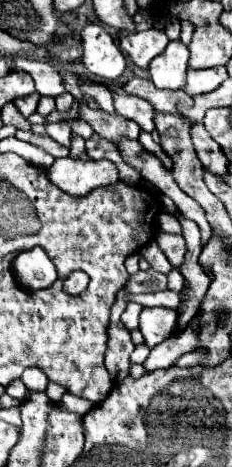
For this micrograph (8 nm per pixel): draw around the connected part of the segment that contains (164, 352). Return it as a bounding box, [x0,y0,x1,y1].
[143,317,199,371]

